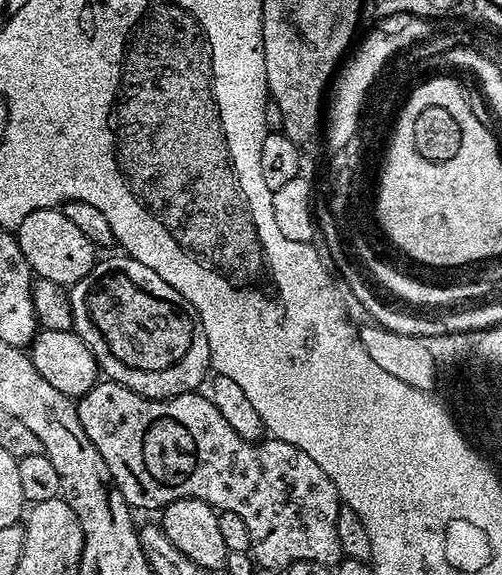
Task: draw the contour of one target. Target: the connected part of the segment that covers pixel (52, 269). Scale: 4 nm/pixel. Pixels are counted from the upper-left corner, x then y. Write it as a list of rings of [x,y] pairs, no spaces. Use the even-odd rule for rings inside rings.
[[[45,207],[28,213],[28,217],[24,217],[16,228],[16,238],[20,253],[24,253],[31,272],[39,279],[73,285],[79,283],[96,262],[94,243],[88,241],[88,237],[84,237],[84,233],[80,233],[80,229],[76,229],[68,217],[64,217],[61,209]]]

